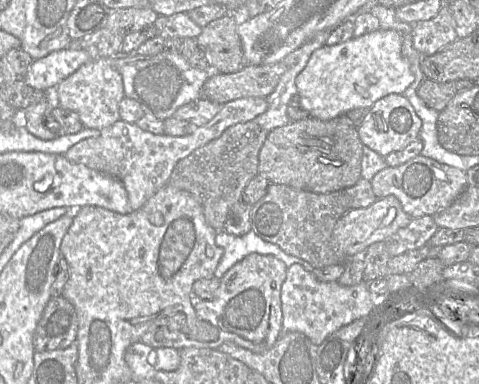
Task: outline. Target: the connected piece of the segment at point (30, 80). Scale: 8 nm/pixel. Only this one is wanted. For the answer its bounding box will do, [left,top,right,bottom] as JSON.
[23,48,94,93]

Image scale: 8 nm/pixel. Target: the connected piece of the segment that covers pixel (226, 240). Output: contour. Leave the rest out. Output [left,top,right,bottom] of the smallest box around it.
[214,230,317,279]

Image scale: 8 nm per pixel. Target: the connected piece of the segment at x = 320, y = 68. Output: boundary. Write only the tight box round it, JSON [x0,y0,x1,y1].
[297,29,415,120]

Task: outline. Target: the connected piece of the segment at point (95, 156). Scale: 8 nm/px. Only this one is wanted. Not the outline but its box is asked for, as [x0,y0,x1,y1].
[64,97,268,211]

